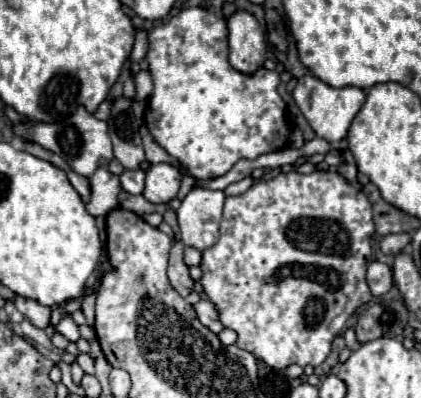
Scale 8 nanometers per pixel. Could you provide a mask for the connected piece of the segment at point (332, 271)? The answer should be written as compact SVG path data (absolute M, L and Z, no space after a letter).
M297 171L281 173L271 181L255 181L247 193L237 195L237 197L227 197L225 207L223 207L223 219L221 219L221 237L219 241L203 251L203 261L201 261L201 285L207 293L207 297L215 303L221 323L233 331L237 331L237 347L251 351L257 359L265 361L273 369L285 369L291 363L297 363L301 367L305 365L321 365L325 357L331 351L331 341L335 339L337 333L343 331L345 321L367 301L373 299L367 283L365 283L365 271L367 263L371 257L371 235L375 233L373 229L373 215L371 215L371 203L365 197L365 193L357 187L353 187L345 177L341 177L337 171L313 171L311 175L303 175Z

